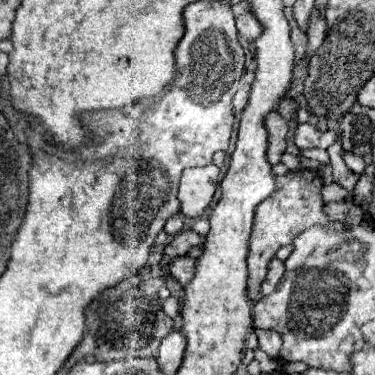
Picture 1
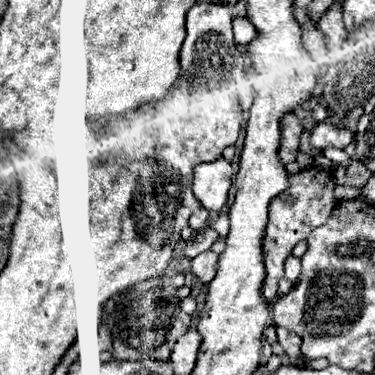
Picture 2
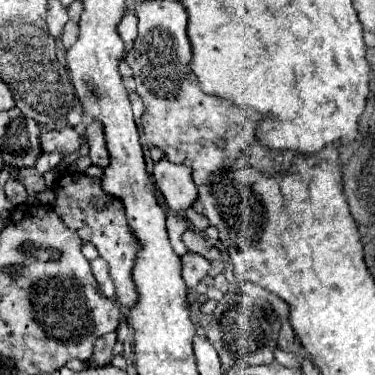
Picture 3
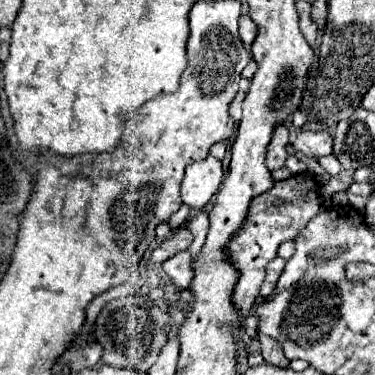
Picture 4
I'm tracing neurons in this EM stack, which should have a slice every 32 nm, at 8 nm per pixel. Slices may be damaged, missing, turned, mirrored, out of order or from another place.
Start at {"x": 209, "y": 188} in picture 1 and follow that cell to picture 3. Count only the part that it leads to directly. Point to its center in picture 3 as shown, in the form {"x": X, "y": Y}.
{"x": 174, "y": 181}

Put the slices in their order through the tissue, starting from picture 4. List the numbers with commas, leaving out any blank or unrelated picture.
4, 3, 2, 1

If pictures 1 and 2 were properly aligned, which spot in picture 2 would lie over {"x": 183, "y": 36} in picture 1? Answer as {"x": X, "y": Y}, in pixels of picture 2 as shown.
{"x": 183, "y": 39}

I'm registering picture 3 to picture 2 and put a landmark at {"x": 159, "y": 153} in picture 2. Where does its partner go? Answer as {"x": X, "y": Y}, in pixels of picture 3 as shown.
{"x": 224, "y": 157}

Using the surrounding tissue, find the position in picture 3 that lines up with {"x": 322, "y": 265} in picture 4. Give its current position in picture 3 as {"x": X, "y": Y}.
{"x": 52, "y": 265}

